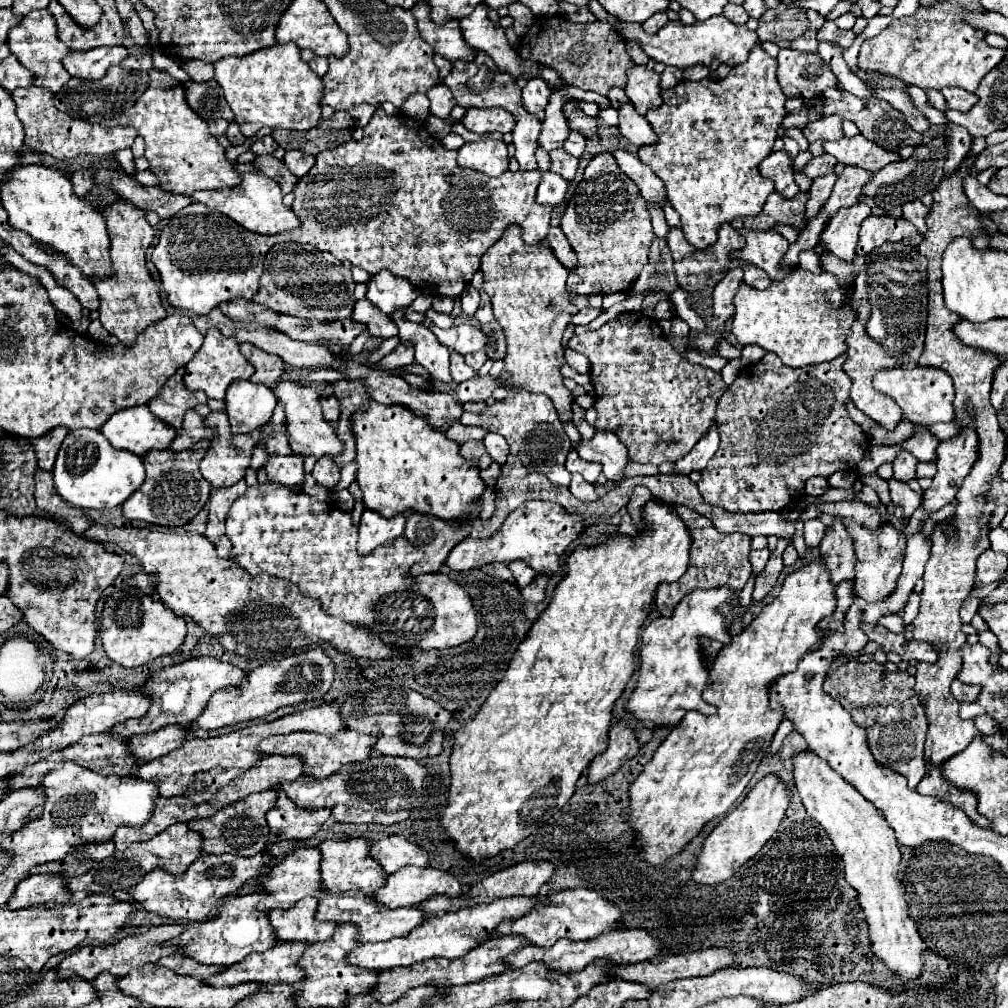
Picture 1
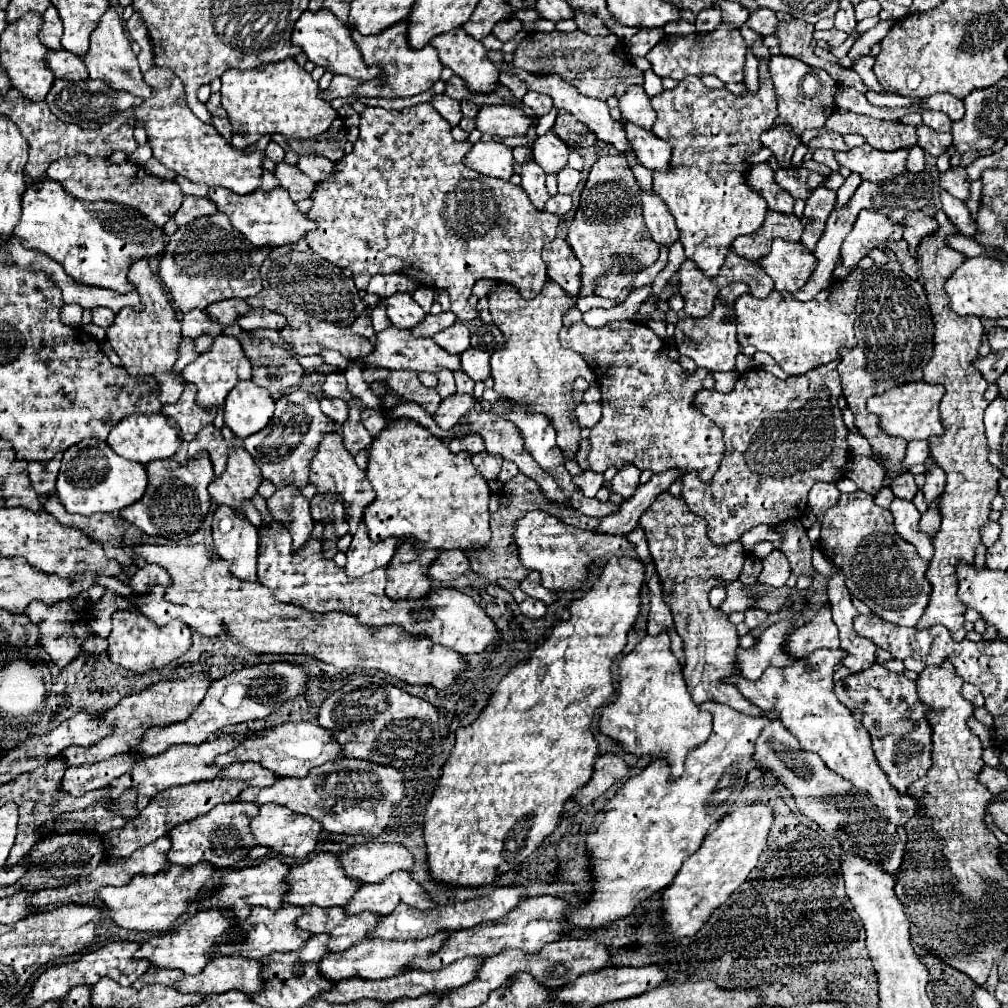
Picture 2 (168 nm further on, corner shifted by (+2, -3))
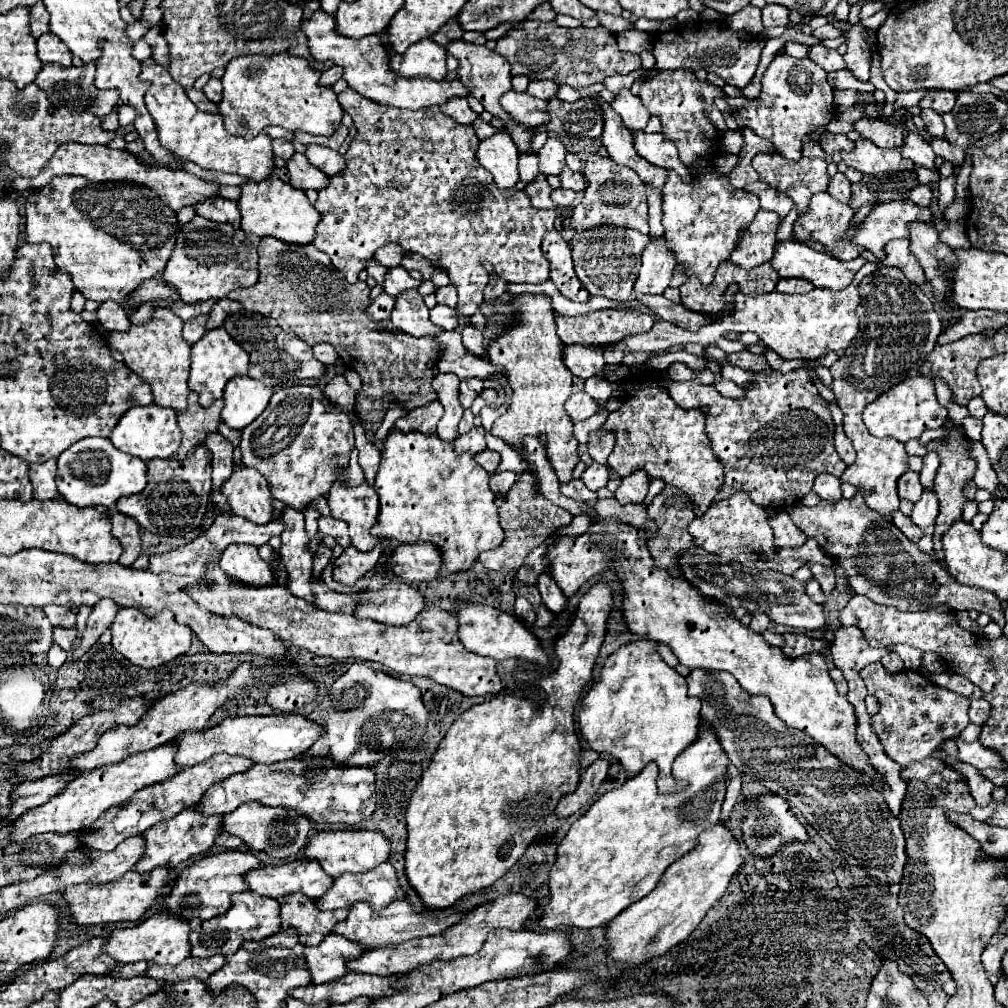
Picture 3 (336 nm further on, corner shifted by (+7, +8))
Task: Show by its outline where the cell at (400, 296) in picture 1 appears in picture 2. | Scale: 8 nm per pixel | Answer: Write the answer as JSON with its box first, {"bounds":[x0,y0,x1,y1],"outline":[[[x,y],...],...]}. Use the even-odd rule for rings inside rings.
{"bounds":[381,293,425,329],"outline":[[[395,293],[381,301],[385,305],[389,321],[399,329],[411,329],[425,317],[425,311],[415,303],[415,299],[409,293]]]}

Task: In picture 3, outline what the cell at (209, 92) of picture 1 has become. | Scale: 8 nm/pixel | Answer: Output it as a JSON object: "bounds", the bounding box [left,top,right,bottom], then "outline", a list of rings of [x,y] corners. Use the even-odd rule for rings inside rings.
{"bounds":[204,78,222,104],"outline":[[[210,78],[210,82],[204,86],[204,94],[208,96],[208,100],[218,104],[222,98],[222,82],[218,78]]]}

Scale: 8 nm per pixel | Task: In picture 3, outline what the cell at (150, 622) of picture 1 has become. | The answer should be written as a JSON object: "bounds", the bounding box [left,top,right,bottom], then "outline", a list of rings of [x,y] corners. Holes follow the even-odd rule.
{"bounds":[110,608,194,670],"outline":[[[120,608],[110,628],[112,628],[112,646],[132,664],[148,668],[148,670],[162,666],[174,660],[176,656],[186,654],[194,638],[192,630],[188,626],[178,624],[170,610],[162,610],[154,618],[148,618],[136,608]]]}

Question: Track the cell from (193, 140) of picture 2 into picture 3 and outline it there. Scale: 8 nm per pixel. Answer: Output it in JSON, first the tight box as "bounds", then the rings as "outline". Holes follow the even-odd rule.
{"bounds":[140,58,274,182],"outline":[[[152,58],[142,62],[140,78],[152,82],[150,90],[146,92],[146,108],[156,122],[158,140],[164,148],[168,148],[174,154],[180,154],[180,158],[190,160],[204,170],[240,174],[254,182],[260,182],[272,174],[274,152],[272,152],[272,138],[266,132],[258,134],[252,140],[228,134],[224,130],[220,112],[210,114],[198,110],[186,96],[184,88],[172,78],[168,68],[156,64]]]}

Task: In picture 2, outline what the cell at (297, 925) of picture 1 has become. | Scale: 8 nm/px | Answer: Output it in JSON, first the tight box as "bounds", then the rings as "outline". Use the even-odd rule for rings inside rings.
{"bounds":[219,905,311,961],"outline":[[[285,905],[277,911],[269,909],[269,907],[253,907],[251,915],[245,921],[239,921],[241,929],[245,931],[245,937],[241,939],[241,943],[235,945],[223,945],[219,947],[221,955],[231,955],[233,951],[241,953],[247,959],[255,959],[255,961],[263,961],[263,957],[269,957],[269,953],[275,951],[293,951],[293,949],[301,949],[301,945],[305,941],[309,941],[311,933],[305,933],[303,929],[297,929],[297,917],[301,917],[303,907],[295,907],[295,905]]]}

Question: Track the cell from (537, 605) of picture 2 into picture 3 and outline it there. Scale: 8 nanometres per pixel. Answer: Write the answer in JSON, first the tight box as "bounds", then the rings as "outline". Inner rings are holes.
{"bounds":[514,596,536,624],"outline":[[[516,596],[514,614],[516,614],[520,620],[528,622],[528,624],[534,624],[534,620],[536,620],[536,614],[534,614],[534,608],[532,608],[532,604],[530,604],[526,598],[522,598],[522,596]]]}

